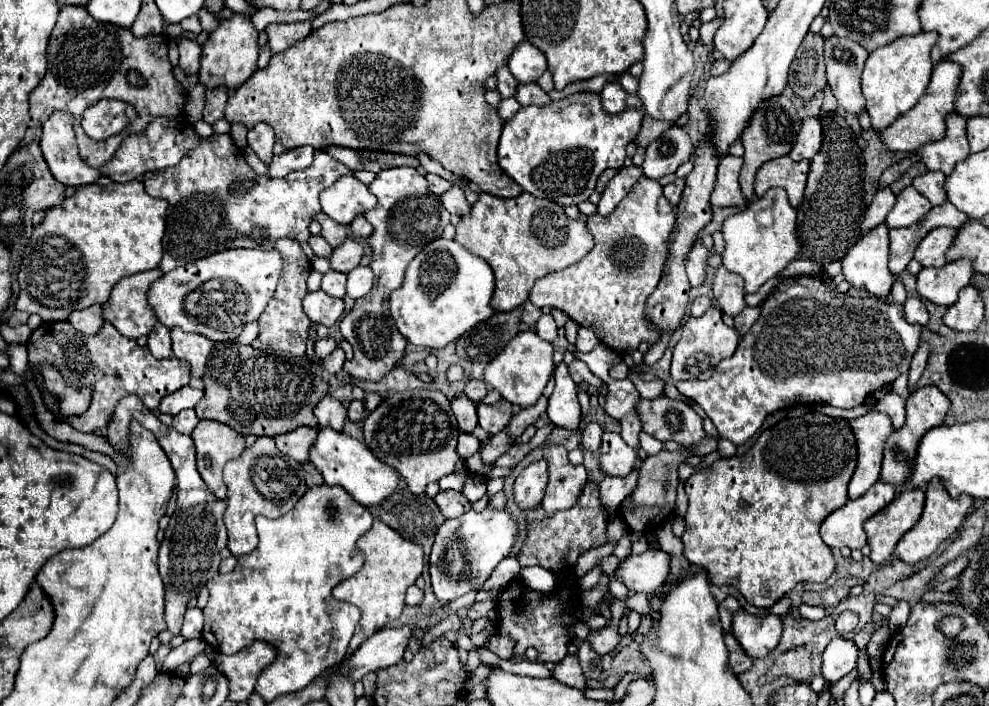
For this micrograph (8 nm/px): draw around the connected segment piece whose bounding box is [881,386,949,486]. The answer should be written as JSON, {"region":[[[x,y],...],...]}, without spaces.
{"region":[[[927,386],[927,388],[917,388],[909,398],[907,398],[907,420],[903,424],[903,428],[893,430],[891,436],[885,442],[885,450],[883,450],[883,468],[881,468],[881,480],[883,482],[891,482],[895,486],[907,484],[907,478],[911,474],[913,468],[913,458],[915,458],[915,450],[917,444],[923,436],[923,432],[927,432],[927,428],[935,428],[941,426],[945,420],[945,414],[949,410],[949,400],[947,396],[943,396],[943,392],[939,392],[939,388],[935,386]]]}

